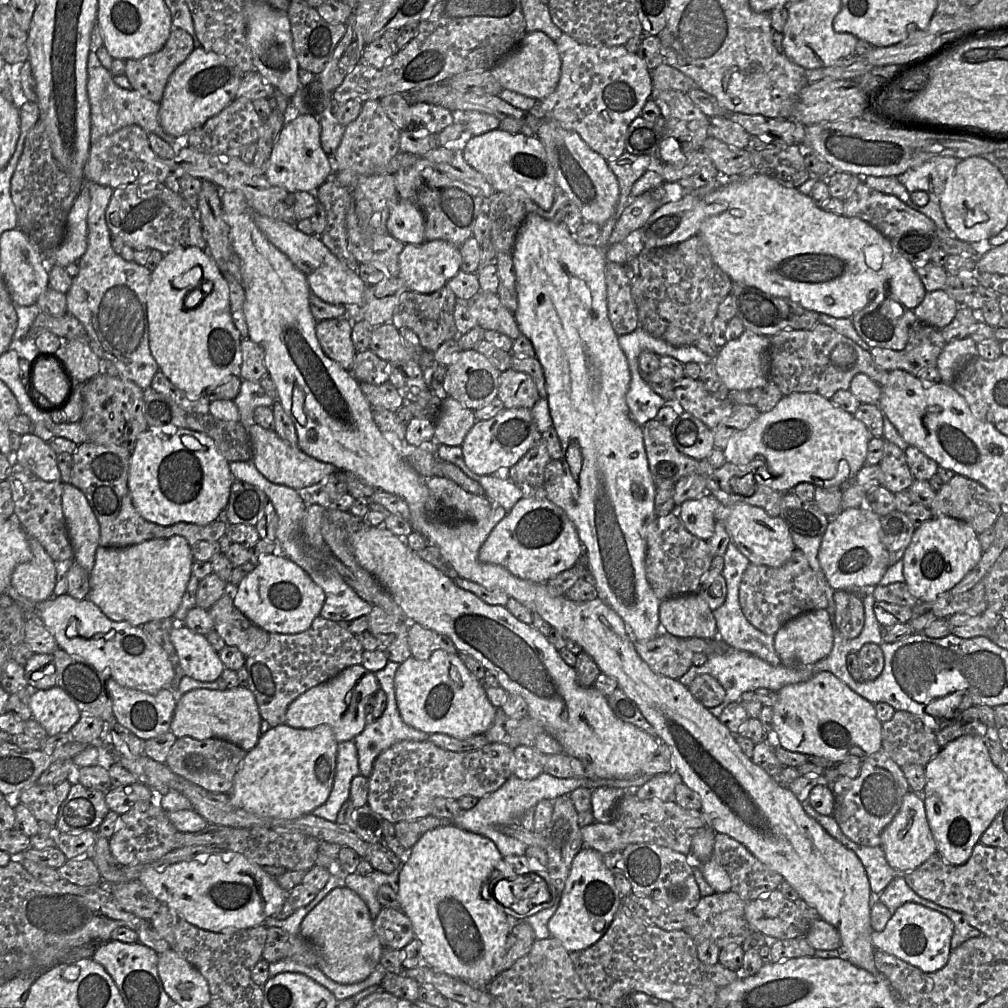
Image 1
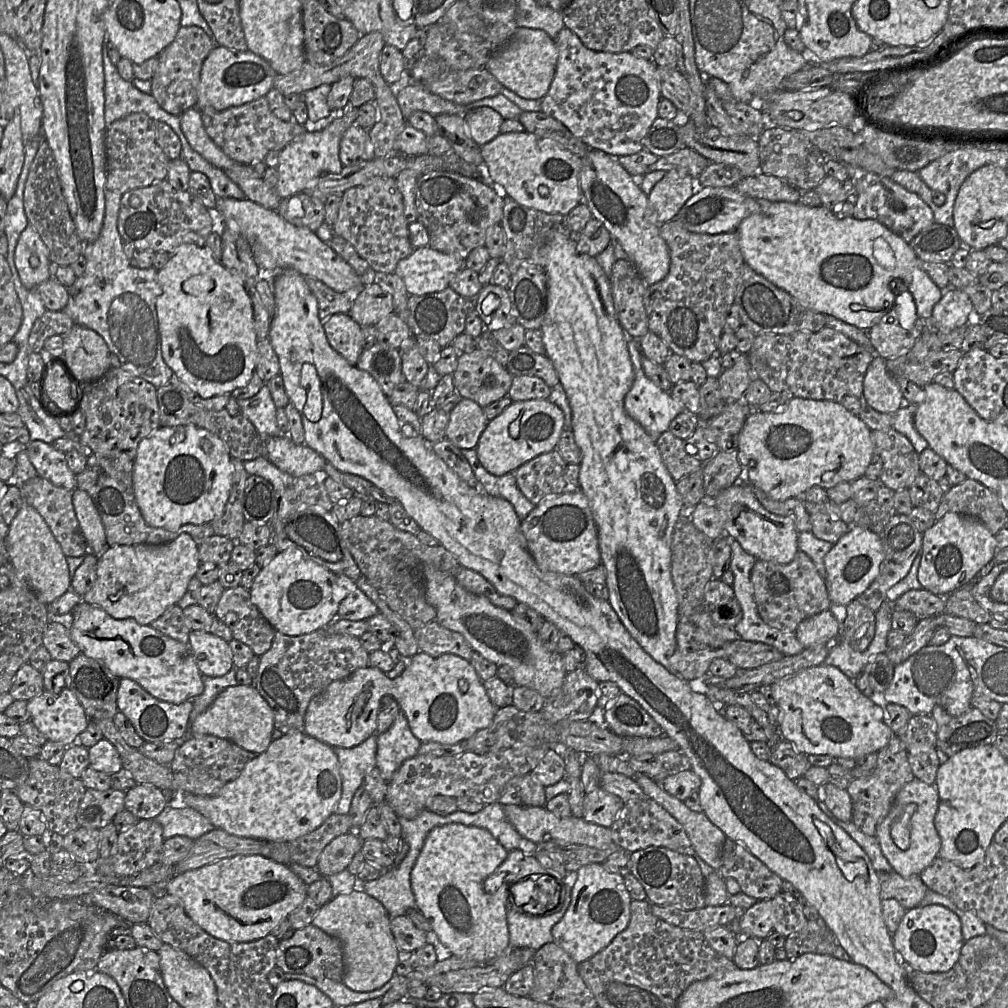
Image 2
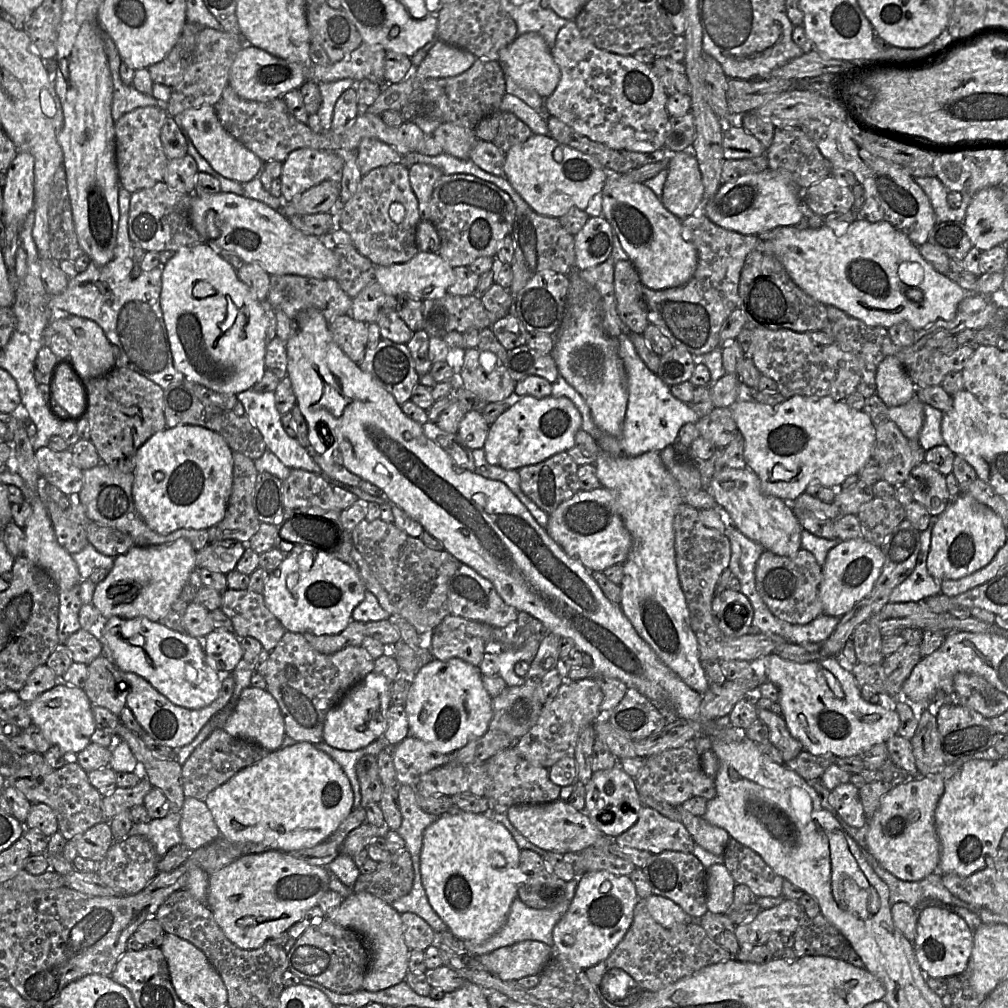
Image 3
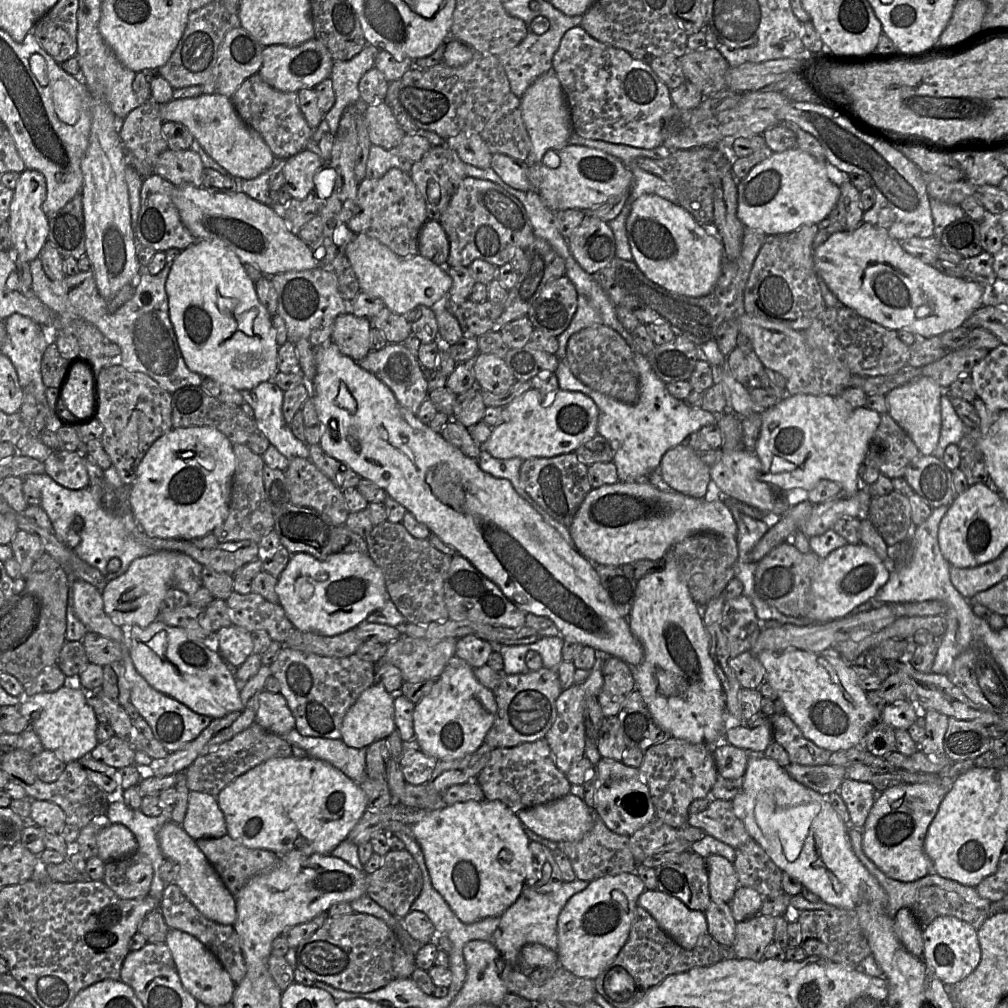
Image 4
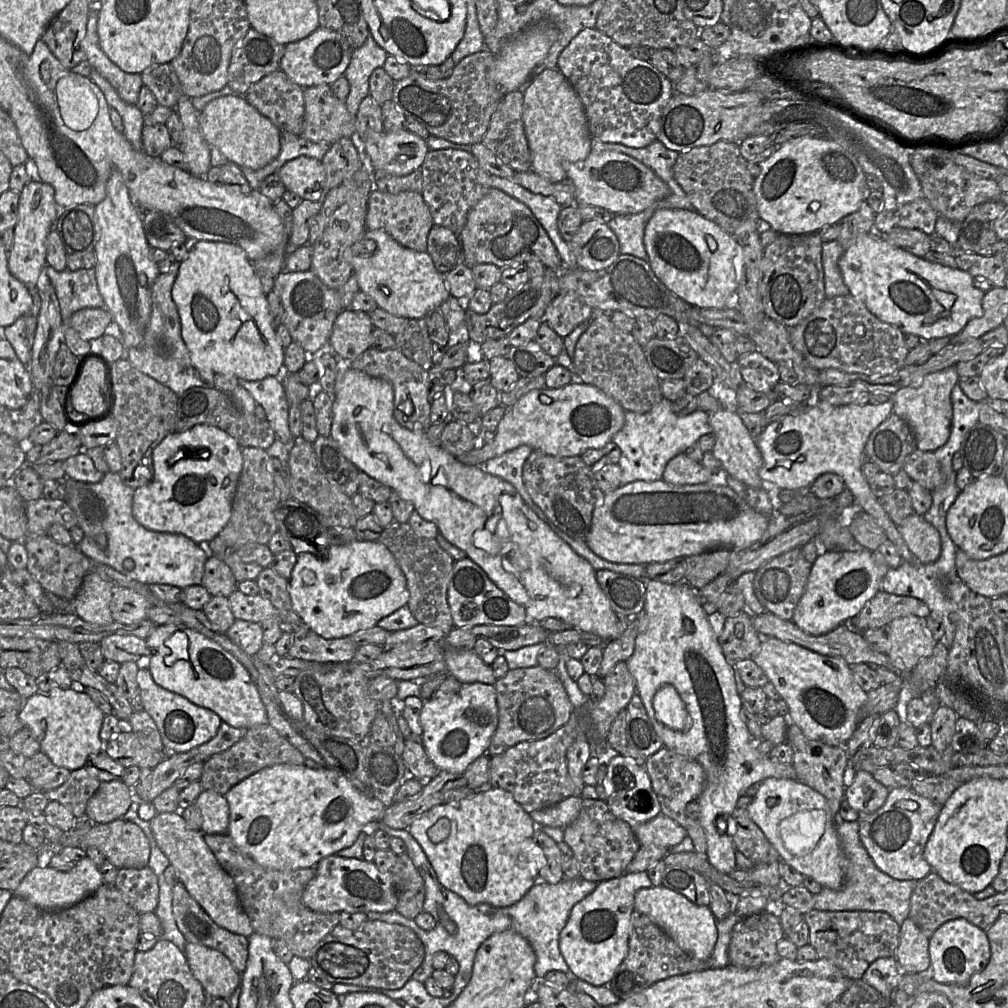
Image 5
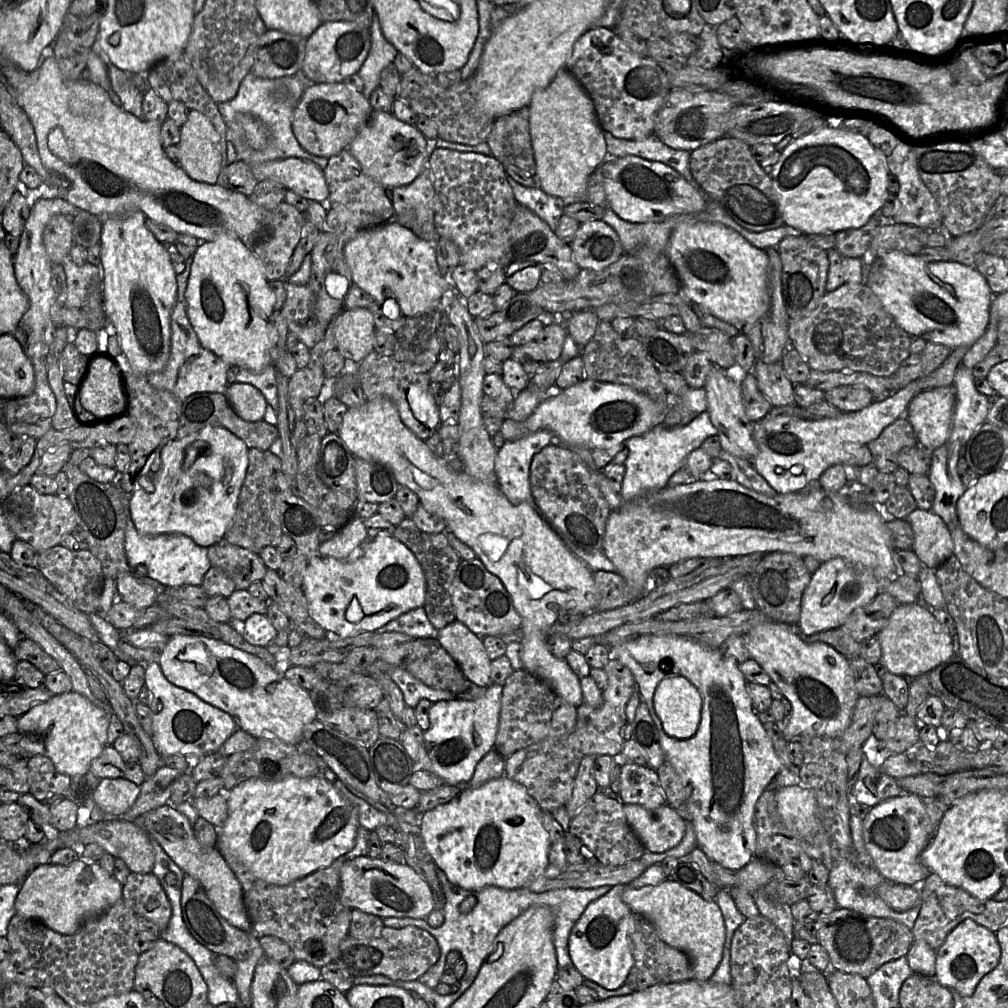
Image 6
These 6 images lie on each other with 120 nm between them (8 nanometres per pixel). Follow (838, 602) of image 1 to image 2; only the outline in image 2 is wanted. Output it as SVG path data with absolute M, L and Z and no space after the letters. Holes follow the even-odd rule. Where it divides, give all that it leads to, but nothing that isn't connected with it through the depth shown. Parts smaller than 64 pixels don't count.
M857 599L846 608L846 617L841 625L843 635L852 649L864 652L875 635L875 612L861 604Z

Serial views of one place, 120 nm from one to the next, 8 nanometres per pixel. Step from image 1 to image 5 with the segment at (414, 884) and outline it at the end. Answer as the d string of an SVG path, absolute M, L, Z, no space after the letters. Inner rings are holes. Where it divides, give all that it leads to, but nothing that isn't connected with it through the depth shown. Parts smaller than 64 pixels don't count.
M496 787L476 791L472 797L459 801L436 805L416 818L407 830L422 847L440 883L469 905L484 903L508 907L515 904L539 881L539 871L546 864L545 855L534 838L534 821L530 813L515 801L510 792ZM440 818L450 821L450 833L443 841L433 842L428 831Z

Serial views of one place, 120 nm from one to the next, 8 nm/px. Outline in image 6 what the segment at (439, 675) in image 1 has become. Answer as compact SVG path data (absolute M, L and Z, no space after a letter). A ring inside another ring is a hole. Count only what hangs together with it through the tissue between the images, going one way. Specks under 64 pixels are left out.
M492 683L485 694L476 700L454 699L433 703L429 709L430 727L424 732L419 759L415 763L416 769L429 771L451 786L469 782L479 761L494 749L499 729L502 692L503 686Z

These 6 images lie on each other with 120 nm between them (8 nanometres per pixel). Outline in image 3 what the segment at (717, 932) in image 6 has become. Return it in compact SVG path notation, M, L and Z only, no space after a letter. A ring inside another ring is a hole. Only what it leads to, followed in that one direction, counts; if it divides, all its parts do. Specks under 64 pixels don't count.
M651 894L646 899L639 899L639 901L640 900L644 901L652 918L665 928L699 920L699 918L693 919L679 905L663 896Z

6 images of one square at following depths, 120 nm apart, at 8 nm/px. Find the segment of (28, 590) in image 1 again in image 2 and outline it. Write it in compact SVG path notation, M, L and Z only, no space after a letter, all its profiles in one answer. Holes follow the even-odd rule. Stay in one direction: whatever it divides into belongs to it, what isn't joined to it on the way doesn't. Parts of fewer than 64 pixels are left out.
M23 500L18 514L9 526L5 546L8 564L29 584L40 602L49 605L70 589L67 557L43 517Z

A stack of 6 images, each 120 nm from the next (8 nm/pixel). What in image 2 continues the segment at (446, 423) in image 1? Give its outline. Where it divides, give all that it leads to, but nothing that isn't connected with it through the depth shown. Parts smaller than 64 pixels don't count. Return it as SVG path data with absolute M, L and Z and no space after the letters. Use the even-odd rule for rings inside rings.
M463 398L450 412L445 438L459 449L475 449L488 424L483 408Z

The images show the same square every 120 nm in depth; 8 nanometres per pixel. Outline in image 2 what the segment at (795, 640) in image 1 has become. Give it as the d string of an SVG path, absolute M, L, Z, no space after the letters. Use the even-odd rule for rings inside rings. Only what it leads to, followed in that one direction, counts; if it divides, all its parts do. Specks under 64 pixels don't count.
M824 610L801 621L795 635L804 648L831 644L839 639L841 625L830 610Z

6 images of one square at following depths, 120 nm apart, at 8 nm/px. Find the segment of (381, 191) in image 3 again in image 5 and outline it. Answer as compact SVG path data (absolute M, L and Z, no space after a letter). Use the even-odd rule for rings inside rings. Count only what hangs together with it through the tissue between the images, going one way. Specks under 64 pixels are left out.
M375 188L369 195L365 223L367 230L384 230L402 246L418 252L426 251L428 234L434 226L430 210L420 193L389 194Z

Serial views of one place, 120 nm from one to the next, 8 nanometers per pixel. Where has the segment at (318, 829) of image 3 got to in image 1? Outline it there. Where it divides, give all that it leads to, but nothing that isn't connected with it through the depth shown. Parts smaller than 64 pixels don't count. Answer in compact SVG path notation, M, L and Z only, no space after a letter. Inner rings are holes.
M285 724L270 728L259 737L256 746L246 753L228 794L232 804L259 816L295 819L324 804L333 787L338 742L328 725L297 729Z

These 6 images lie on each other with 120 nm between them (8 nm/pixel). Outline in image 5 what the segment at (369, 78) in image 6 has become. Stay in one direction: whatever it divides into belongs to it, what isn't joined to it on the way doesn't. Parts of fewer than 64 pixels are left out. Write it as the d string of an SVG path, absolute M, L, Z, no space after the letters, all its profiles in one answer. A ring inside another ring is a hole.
M368 35L364 44L353 51L351 60L344 72L350 91L345 100L349 113L356 116L362 100L369 94L369 78L378 67L383 67L388 53L381 48L372 35Z

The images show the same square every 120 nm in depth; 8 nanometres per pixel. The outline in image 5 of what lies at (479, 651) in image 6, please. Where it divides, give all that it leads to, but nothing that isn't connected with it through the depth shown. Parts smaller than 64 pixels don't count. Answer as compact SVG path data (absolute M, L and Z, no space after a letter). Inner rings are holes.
M446 649L445 663L447 672L453 675L461 683L484 683L494 685L496 677L491 665L487 665L484 661L471 649L471 650L454 650Z

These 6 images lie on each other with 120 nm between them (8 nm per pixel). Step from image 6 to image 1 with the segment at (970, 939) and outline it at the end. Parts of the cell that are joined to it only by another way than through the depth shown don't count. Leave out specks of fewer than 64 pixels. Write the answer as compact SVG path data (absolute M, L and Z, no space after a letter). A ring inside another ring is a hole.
M907 902L892 914L884 930L873 931L871 941L876 951L893 955L923 972L936 972L943 968L951 954L954 923L944 914L924 905Z

